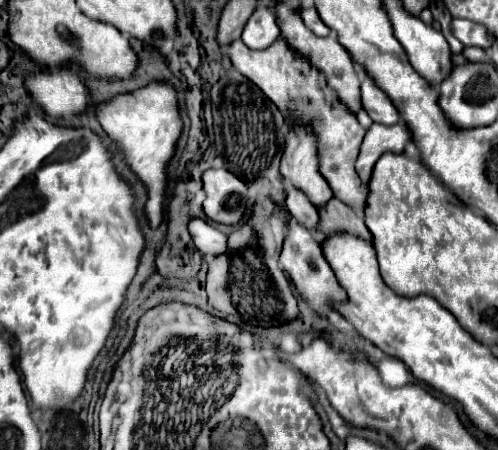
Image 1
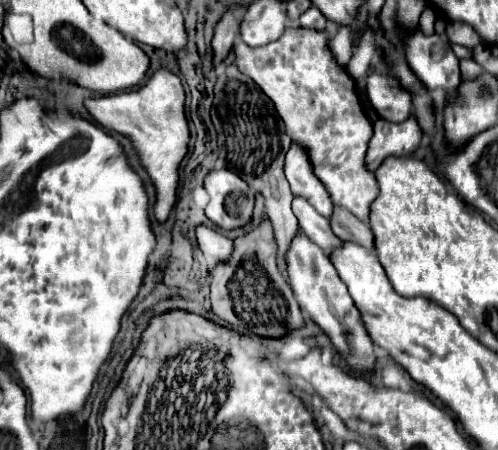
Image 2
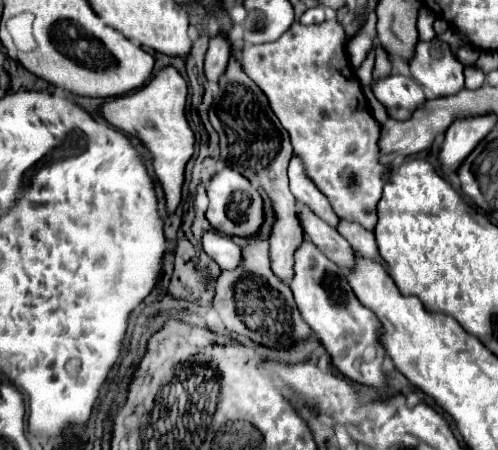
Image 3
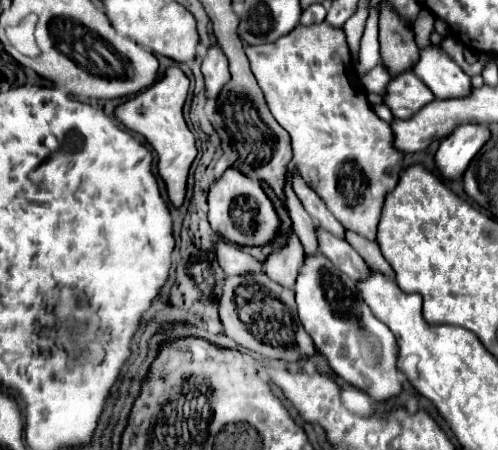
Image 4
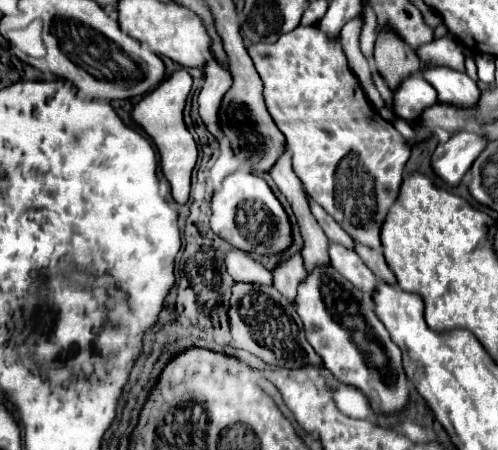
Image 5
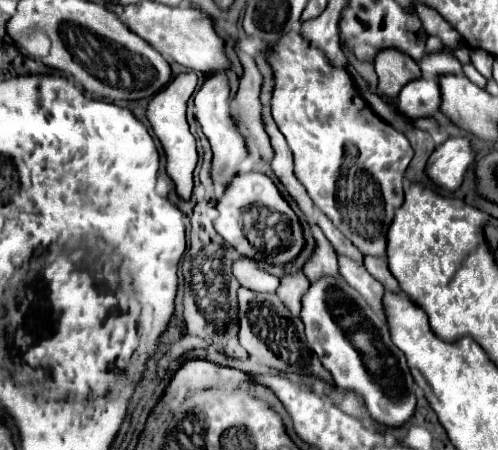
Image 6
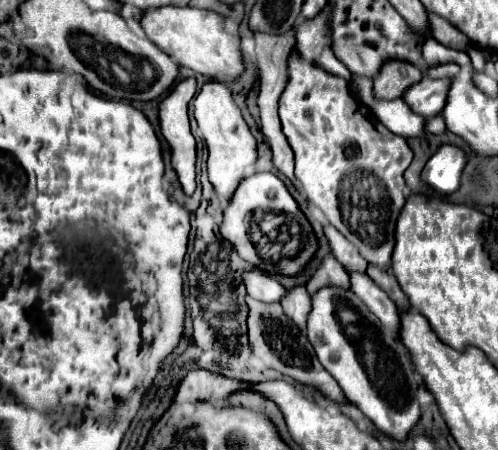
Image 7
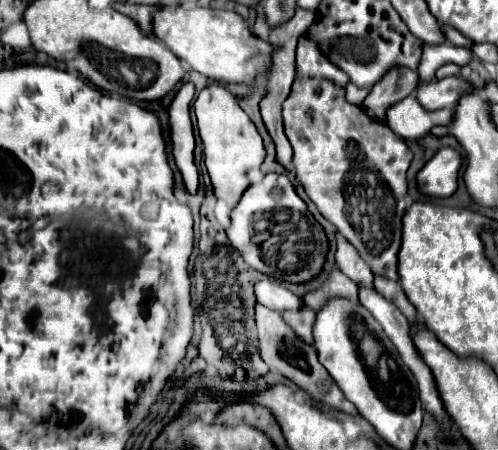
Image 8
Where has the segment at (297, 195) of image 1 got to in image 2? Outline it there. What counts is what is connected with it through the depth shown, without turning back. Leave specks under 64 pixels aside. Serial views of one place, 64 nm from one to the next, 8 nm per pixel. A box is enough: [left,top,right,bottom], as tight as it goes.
[292,198,344,256]

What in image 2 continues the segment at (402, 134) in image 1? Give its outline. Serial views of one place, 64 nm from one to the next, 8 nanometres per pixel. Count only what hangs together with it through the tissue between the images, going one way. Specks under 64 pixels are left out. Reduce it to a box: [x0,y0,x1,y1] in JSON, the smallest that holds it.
[368,116,424,170]

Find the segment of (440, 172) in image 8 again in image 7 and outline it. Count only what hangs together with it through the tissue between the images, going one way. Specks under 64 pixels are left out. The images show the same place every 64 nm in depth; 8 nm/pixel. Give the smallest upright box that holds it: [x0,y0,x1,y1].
[422,144,466,196]

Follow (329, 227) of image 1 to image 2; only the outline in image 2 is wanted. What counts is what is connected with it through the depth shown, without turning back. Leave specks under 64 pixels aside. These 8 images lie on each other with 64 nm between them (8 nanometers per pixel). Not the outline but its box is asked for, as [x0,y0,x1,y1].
[330,206,374,250]

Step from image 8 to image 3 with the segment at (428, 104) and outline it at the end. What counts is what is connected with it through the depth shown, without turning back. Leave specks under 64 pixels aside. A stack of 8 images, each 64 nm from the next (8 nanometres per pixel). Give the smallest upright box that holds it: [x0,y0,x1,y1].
[374,74,426,120]

